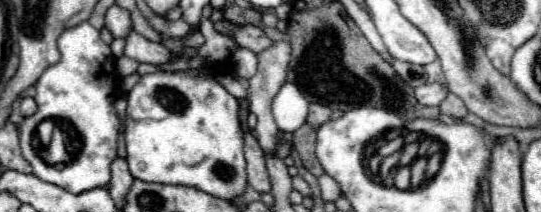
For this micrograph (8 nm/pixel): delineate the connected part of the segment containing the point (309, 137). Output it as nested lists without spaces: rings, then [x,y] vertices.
[[[303,123],[295,133],[293,133],[293,145],[301,155],[303,165],[317,177],[321,177],[325,171],[319,167],[319,161],[315,157],[315,129],[309,123]]]

